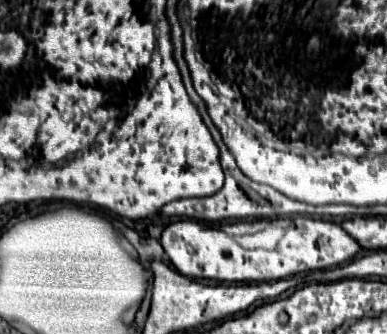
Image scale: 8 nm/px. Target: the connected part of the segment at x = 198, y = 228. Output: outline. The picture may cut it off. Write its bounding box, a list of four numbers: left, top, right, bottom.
[160,216,360,282]

